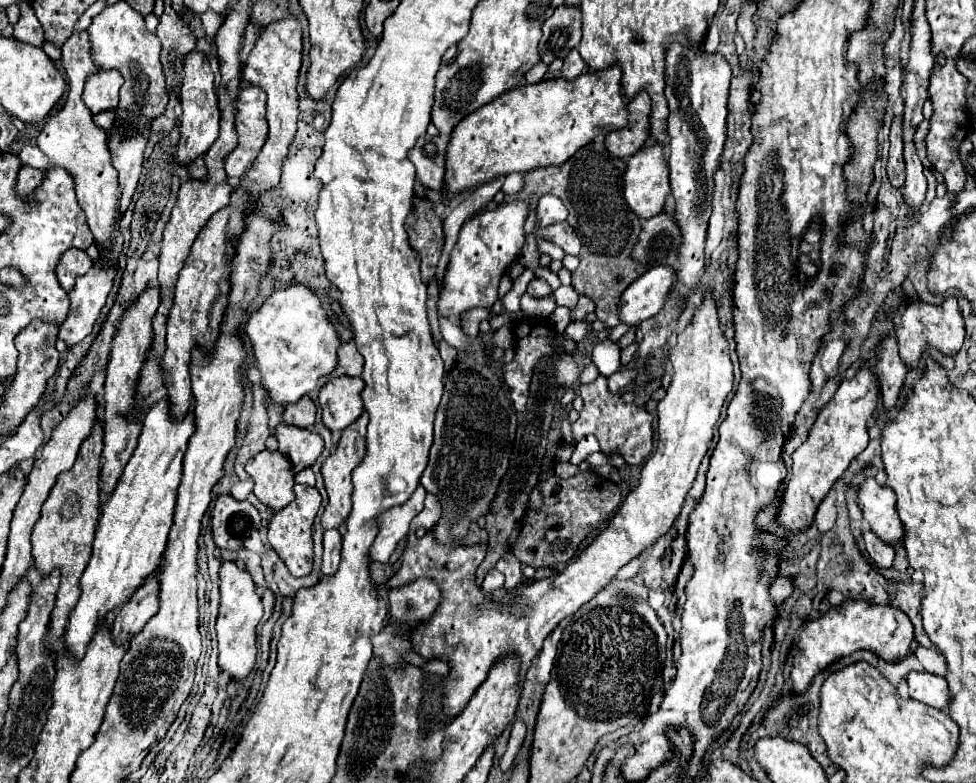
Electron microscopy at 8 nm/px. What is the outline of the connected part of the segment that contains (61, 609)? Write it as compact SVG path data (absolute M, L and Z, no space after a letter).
M97 419L91 435L79 447L79 457L75 465L57 477L39 521L33 527L33 559L41 575L49 575L53 569L61 569L61 585L55 599L55 609L51 613L51 625L47 641L53 645L67 625L71 605L79 599L79 579L89 563L91 547L95 539L95 527L99 521L99 475L101 475L101 449L103 449L103 427Z

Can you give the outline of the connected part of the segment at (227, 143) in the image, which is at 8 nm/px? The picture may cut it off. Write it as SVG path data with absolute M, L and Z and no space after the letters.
M219 91L219 101L221 101L221 133L217 137L217 141L213 143L213 147L205 153L205 165L207 165L207 179L205 183L201 181L195 181L195 179L185 179L181 183L181 189L179 189L179 195L177 195L177 209L173 209L171 213L171 219L165 227L165 233L163 233L163 241L161 241L161 257L159 257L159 287L161 287L161 305L153 317L153 331L155 331L155 343L153 343L153 349L143 365L143 373L141 373L141 381L139 381L139 393L137 393L137 399L143 399L143 403L147 401L149 393L153 389L159 389L163 387L163 373L161 373L161 367L159 367L159 355L165 351L165 323L167 323L167 315L169 315L169 309L173 305L173 289L175 289L175 281L177 281L177 275L179 275L179 269L183 267L185 259L189 257L189 251L191 251L191 245L193 241L197 239L199 231L207 225L207 221L211 219L213 213L217 213L219 209L227 207L229 203L229 197L231 197L231 185L227 185L227 175L225 175L225 169L223 169L223 163L225 163L225 157L235 149L237 145L237 133L235 133L235 95L239 93L233 91L233 93L225 93L225 91Z

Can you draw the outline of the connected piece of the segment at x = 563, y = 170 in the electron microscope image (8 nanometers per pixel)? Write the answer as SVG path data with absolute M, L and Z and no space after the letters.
M589 143L579 149L569 161L563 165L539 167L531 173L525 173L525 189L517 195L505 195L503 203L525 201L529 209L535 209L537 199L545 193L551 193L563 201L569 211L569 225L575 229L581 239L579 251L579 267L571 273L573 289L581 295L587 295L597 305L597 319L605 327L619 325L619 297L623 289L639 275L647 271L645 265L631 259L631 249L637 243L637 235L641 231L639 217L627 207L623 199L623 173L627 167L627 159L615 159L607 153L603 145Z

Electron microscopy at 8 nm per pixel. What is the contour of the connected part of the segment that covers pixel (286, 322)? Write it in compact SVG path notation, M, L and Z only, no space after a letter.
M291 285L271 293L247 319L245 335L251 341L255 365L261 371L261 387L273 405L299 401L315 389L319 377L329 375L337 367L339 335L317 295L305 285Z

